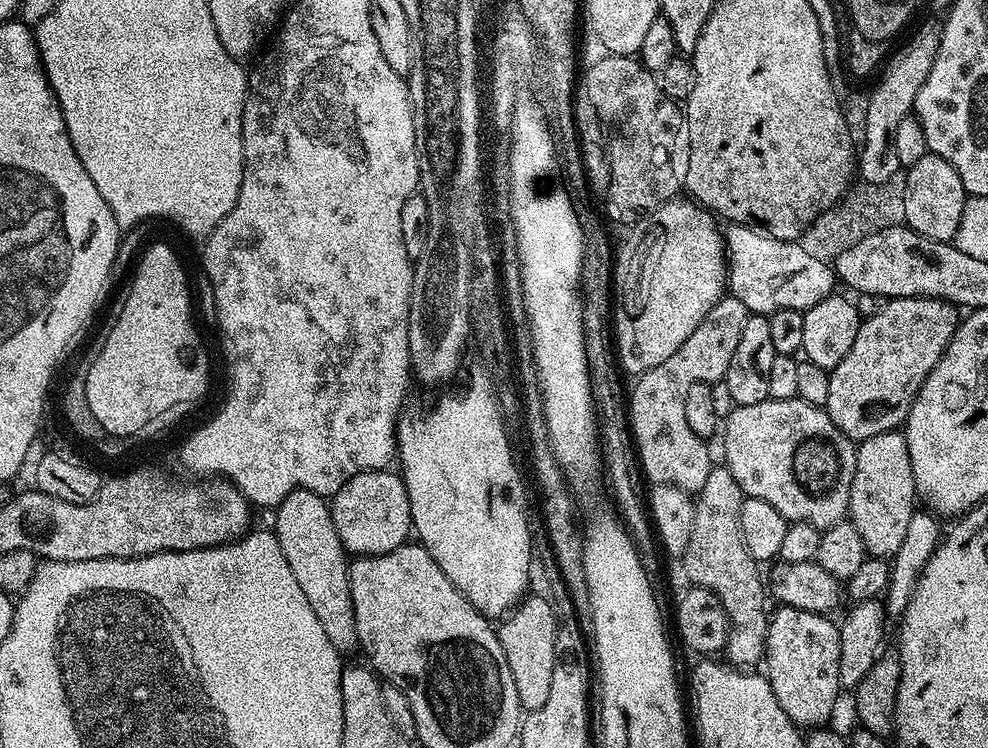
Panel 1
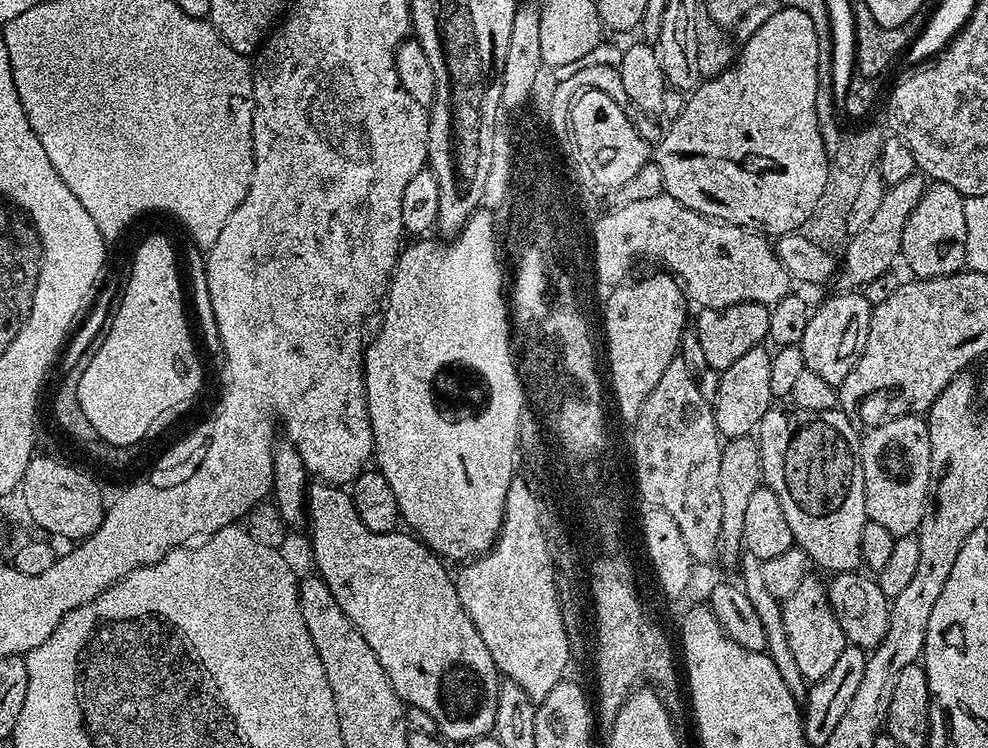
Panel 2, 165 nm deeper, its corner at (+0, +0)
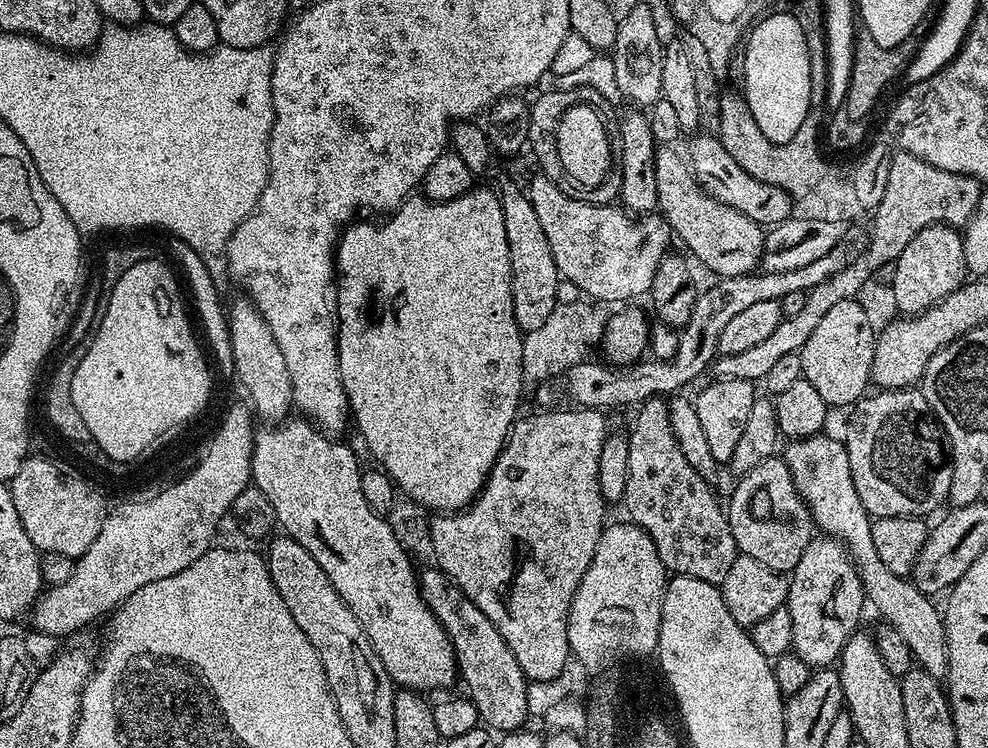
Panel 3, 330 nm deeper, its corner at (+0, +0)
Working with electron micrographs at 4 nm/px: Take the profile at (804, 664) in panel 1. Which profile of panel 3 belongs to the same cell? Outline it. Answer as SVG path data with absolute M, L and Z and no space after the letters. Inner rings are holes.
M824 534L806 546L802 558L798 558L798 566L790 573L786 606L794 625L791 651L795 656L812 670L835 665L840 651L857 631L860 611L866 608L860 573L839 540Z

